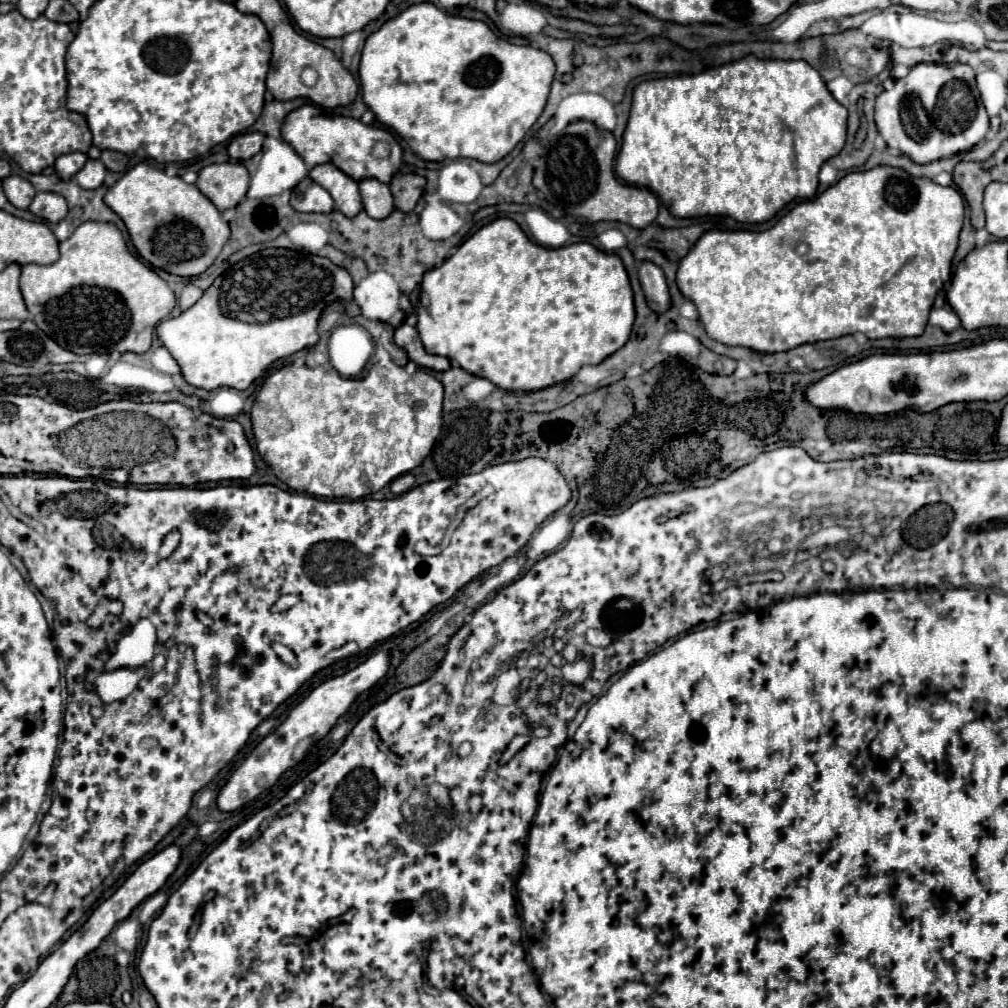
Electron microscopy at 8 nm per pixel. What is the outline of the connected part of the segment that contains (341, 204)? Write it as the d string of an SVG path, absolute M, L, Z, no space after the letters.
M319 164L309 172L309 176L331 194L335 202L335 210L339 210L349 218L361 212L363 204L359 196L359 184L353 178L345 176L345 172L341 172L337 166Z

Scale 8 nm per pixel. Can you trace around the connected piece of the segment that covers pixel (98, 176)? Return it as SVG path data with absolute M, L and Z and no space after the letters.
M87 160L85 166L75 174L75 182L85 190L95 190L103 184L107 174L107 168L101 164L101 160Z

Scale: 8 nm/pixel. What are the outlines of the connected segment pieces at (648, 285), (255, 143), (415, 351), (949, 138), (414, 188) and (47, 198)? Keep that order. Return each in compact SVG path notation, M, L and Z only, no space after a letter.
M645 260L645 262L639 262L637 272L639 272L639 282L641 282L641 288L645 292L645 298L651 310L665 312L671 304L671 296L669 296L665 274L661 272L661 268Z
M245 132L245 134L235 136L235 138L229 142L227 152L229 152L231 160L243 162L243 160L255 156L257 152L261 152L263 140L265 140L265 136L263 136L261 132Z
M401 324L399 328L395 328L395 344L401 346L403 350L407 350L409 358L421 368L429 368L429 370L447 370L447 368L451 368L451 364L447 362L445 356L433 356L433 354L425 352L415 326Z
M923 62L909 70L909 74L901 80L895 80L891 90L885 90L875 100L875 122L879 134L885 138L889 148L899 148L903 154L907 154L917 164L929 164L933 160L939 160L941 156L953 156L967 148L973 148L977 142L981 142L989 130L989 118L985 112L985 106L979 98L977 86L975 86L975 74L973 68L967 64L937 64L937 62Z
M397 172L389 182L389 188L395 198L395 208L401 212L411 212L425 192L425 178L419 174Z
M37 192L33 202L29 204L29 210L35 216L39 216L51 224L57 224L59 220L65 218L67 204L65 204L65 198L57 196L55 192Z

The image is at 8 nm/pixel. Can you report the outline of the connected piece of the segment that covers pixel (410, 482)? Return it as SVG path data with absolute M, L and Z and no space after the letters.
M403 474L403 476L399 476L399 478L395 478L395 480L391 482L391 492L393 492L393 494L403 494L403 492L411 490L413 486L415 486L413 474Z

